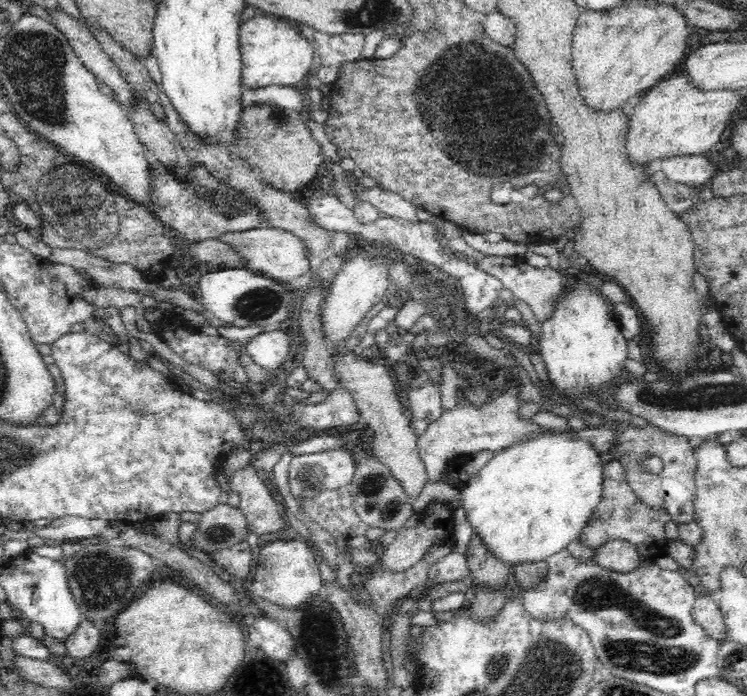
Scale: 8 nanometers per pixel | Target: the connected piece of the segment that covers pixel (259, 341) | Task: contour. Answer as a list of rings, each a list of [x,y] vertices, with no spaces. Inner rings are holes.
[[[280,328],[254,336],[246,346],[246,353],[254,362],[269,371],[278,370],[290,357],[289,352],[289,337]]]

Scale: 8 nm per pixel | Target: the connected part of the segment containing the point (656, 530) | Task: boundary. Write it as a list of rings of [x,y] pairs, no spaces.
[[[645,452],[637,464],[638,466],[630,466],[628,461],[624,463],[620,457],[614,456],[604,464],[604,488],[601,501],[582,527],[578,540],[590,548],[608,539],[627,540],[632,543],[638,556],[644,561],[656,560],[667,554],[667,542],[670,538],[666,536],[665,527],[672,520],[672,515],[664,508],[650,508],[637,498],[637,494],[628,482],[628,468],[634,467],[634,470],[642,473],[660,474],[664,470],[664,459],[658,456],[658,453]]]

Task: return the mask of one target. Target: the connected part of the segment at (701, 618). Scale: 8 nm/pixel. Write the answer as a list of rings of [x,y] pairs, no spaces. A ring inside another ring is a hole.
[[[706,593],[698,597],[695,602],[694,617],[707,629],[709,636],[722,642],[728,638],[728,624],[725,624],[726,620],[719,608],[719,600],[716,595]]]

